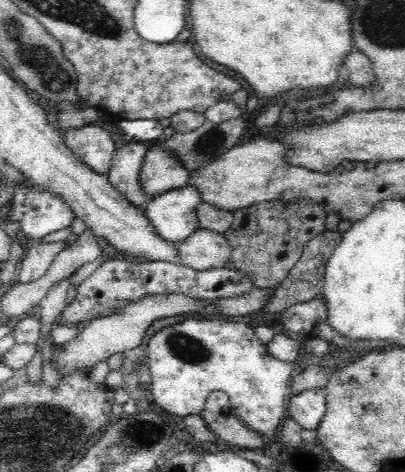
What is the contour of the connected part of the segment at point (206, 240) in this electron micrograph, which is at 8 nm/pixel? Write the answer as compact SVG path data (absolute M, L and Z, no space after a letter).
M196 230L186 241L175 246L180 265L199 272L229 267L231 262L231 247L225 236L212 230Z

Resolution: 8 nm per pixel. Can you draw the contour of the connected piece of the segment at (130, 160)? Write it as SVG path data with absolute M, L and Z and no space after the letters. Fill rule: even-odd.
M140 146L116 149L110 170L106 174L108 180L124 198L133 206L143 210L148 200L152 198L144 193L140 184L140 173L146 152L148 149Z

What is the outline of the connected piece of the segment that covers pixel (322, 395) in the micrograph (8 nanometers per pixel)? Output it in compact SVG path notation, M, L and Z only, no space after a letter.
M326 388L302 390L289 400L287 414L304 430L317 431L327 408Z

